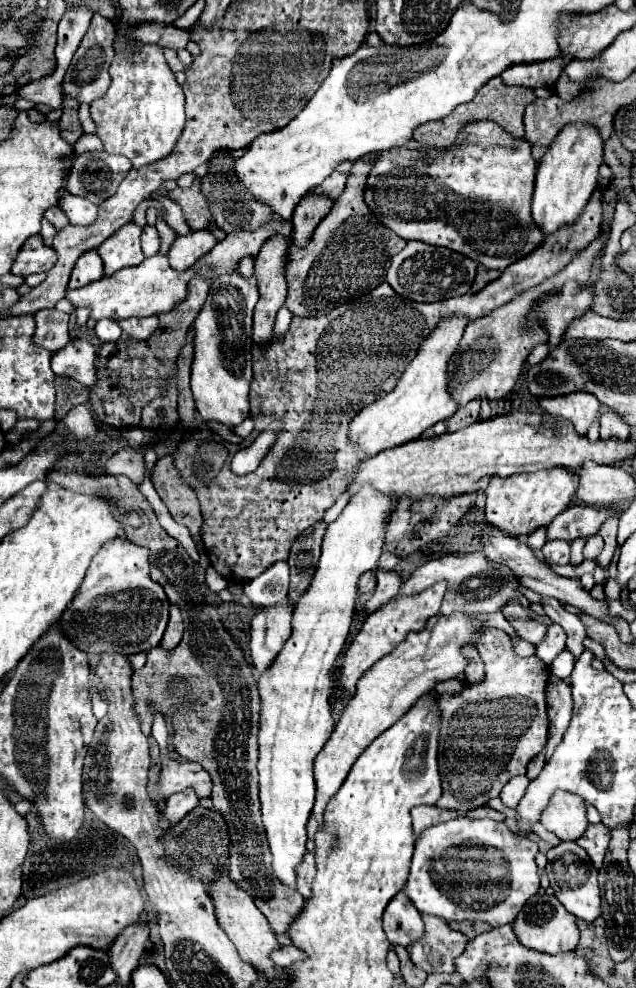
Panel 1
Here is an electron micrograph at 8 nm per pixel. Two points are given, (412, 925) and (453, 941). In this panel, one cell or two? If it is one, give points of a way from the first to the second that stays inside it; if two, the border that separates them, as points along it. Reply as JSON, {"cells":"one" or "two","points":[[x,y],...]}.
{"cells":"two","points":[[407,947],[409,946],[409,944],[413,944],[413,942],[416,942],[424,934],[424,922],[421,918],[421,914]]}

